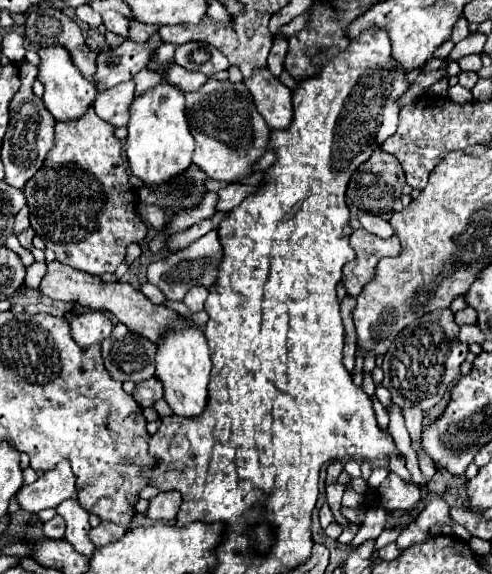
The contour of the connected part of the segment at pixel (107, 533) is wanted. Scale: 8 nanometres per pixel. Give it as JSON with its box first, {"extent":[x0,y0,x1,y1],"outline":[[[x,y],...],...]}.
{"extent":[89,522,127,548],"outline":[[[101,522],[97,528],[91,528],[89,538],[93,540],[93,544],[95,544],[97,548],[101,548],[101,546],[107,546],[107,544],[111,544],[111,542],[117,542],[119,538],[123,538],[125,532],[127,532],[127,528],[121,526],[121,524]]]}

